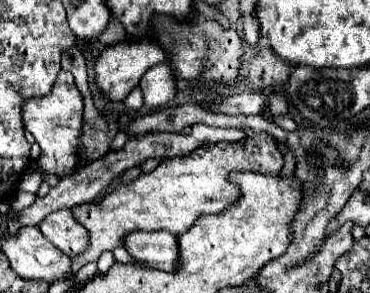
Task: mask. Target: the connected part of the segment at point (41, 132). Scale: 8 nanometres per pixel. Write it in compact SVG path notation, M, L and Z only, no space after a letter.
M60 72L56 78L56 84L52 88L52 94L38 98L38 102L28 102L22 110L22 120L28 132L36 138L40 144L40 158L36 160L36 170L32 174L26 174L18 188L36 194L40 182L46 174L54 174L62 178L64 174L72 174L72 170L80 168L80 158L76 158L76 146L80 146L80 126L82 126L82 96L74 84L74 76L70 72Z

